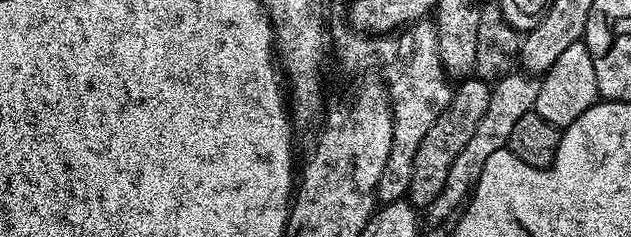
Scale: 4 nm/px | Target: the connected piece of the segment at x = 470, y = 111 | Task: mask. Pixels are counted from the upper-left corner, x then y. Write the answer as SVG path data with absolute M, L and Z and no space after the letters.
M468 77L463 80L464 83L453 94L448 108L438 117L436 123L424 136L418 148L418 158L416 169L412 173L412 196L411 202L417 208L427 208L429 203L433 203L442 193L446 185L446 177L450 177L450 169L454 161L462 153L466 145L470 145L470 137L476 135L478 125L482 117L486 117L486 109L490 105L492 96L492 87L484 84L477 77Z

